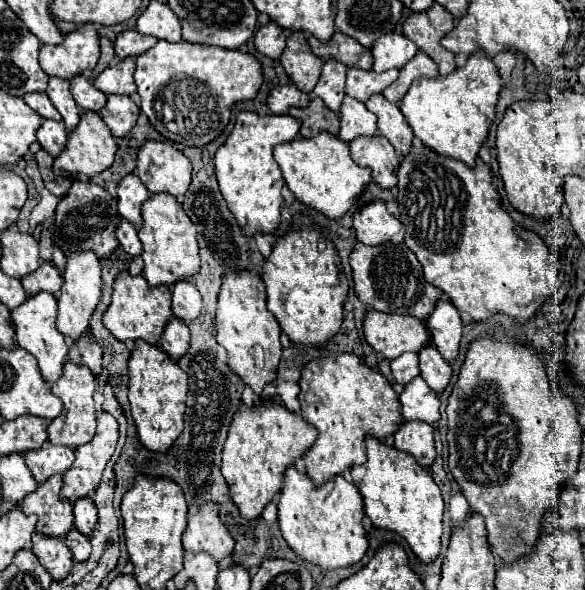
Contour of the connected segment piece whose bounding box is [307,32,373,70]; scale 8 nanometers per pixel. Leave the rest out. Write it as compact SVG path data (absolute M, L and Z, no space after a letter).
M335 32L329 42L319 42L317 38L309 36L307 38L311 50L315 56L321 60L337 60L345 64L347 68L361 68L361 70L371 70L373 68L373 56L371 50L361 46L357 40L347 38L341 32Z

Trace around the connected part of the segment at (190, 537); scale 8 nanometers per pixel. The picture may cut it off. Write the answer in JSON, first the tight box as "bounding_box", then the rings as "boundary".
{"bounding_box":[183,502,235,562],"boundary":[[[209,502],[209,504],[201,506],[201,508],[197,510],[197,514],[193,514],[193,516],[189,518],[187,530],[185,530],[185,534],[183,534],[183,548],[185,548],[185,552],[193,554],[193,552],[205,550],[205,554],[213,556],[215,562],[221,562],[223,558],[227,558],[227,556],[233,554],[233,544],[235,544],[233,538],[229,536],[227,528],[225,528],[223,522],[219,520],[219,506],[217,506],[217,504]]]}

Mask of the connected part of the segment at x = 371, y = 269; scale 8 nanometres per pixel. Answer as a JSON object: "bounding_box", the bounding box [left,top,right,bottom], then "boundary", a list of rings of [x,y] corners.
{"bounding_box":[351,242,443,320],"boundary":[[[357,242],[355,250],[351,252],[351,268],[357,298],[377,312],[425,320],[433,312],[433,306],[443,298],[439,288],[425,282],[419,260],[405,244],[385,242],[381,246],[365,246]]]}

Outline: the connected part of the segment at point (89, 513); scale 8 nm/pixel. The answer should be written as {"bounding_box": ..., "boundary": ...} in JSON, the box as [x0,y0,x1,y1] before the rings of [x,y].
{"bounding_box":[73,498,97,536],"boundary":[[[81,498],[79,502],[73,504],[73,508],[75,508],[75,528],[81,534],[91,536],[95,530],[95,524],[97,524],[97,508],[95,508],[93,500]]]}

